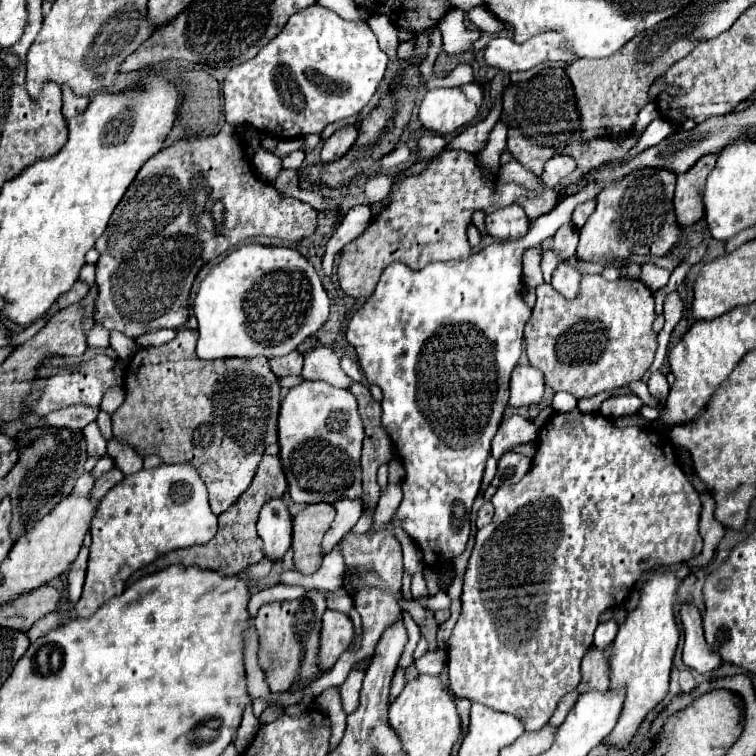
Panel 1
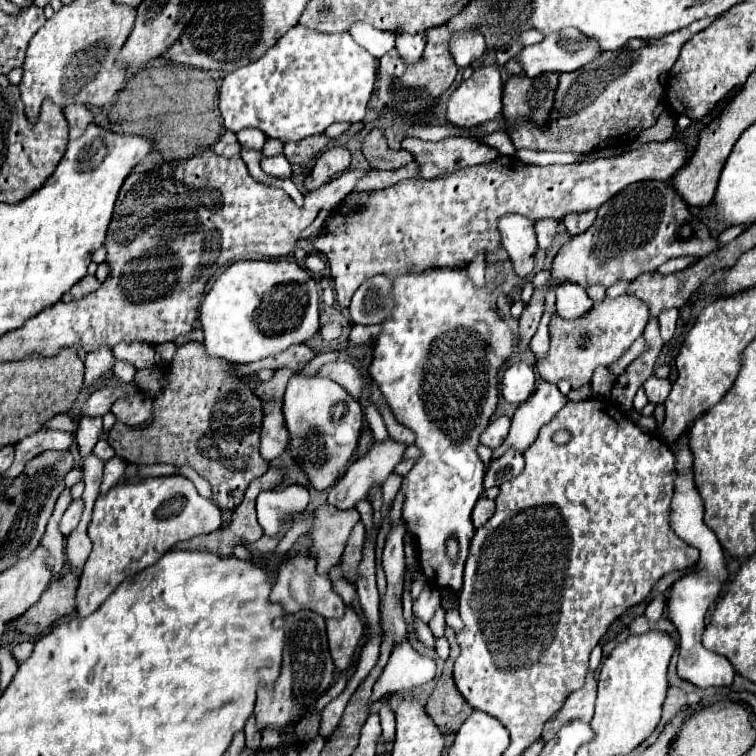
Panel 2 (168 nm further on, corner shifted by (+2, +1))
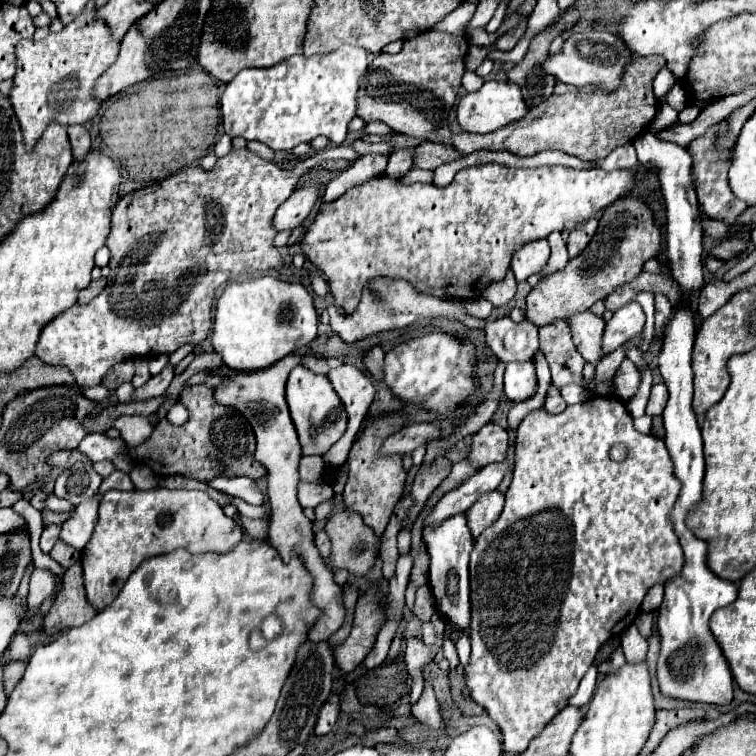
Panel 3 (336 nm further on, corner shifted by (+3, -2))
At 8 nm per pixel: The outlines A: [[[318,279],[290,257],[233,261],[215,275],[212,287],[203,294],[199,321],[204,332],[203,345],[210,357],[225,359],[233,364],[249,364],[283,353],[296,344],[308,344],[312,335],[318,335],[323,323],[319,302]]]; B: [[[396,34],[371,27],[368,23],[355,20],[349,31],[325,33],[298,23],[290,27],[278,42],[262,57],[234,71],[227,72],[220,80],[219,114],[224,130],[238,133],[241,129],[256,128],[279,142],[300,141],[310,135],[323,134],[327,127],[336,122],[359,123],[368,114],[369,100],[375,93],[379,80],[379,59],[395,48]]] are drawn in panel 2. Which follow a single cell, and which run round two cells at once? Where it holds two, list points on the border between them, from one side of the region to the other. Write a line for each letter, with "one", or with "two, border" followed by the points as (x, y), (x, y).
A: one
B: two, border (346, 32), (363, 46), (378, 60)

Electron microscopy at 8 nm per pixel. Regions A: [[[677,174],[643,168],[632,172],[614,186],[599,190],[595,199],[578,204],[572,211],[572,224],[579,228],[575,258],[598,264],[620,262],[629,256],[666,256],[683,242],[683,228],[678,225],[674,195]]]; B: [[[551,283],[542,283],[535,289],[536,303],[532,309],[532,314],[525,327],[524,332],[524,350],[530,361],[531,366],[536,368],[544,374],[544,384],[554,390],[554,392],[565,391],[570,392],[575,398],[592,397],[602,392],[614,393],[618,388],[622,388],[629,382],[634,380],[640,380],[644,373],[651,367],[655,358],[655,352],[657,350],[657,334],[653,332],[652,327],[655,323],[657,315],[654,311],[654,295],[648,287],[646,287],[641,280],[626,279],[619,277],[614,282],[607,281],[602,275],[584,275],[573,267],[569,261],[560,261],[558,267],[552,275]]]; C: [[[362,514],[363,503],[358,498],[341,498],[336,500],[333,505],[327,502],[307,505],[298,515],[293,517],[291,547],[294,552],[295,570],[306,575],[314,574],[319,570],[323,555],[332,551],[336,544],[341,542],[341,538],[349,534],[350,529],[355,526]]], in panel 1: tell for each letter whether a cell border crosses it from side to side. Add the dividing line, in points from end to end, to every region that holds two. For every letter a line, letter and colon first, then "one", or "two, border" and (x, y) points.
A: two, border (596, 199), (593, 212), (579, 229)
B: two, border (582, 276), (579, 294), (573, 299), (565, 298), (551, 283)
C: two, border (333, 504), (334, 518), (322, 539), (323, 554)

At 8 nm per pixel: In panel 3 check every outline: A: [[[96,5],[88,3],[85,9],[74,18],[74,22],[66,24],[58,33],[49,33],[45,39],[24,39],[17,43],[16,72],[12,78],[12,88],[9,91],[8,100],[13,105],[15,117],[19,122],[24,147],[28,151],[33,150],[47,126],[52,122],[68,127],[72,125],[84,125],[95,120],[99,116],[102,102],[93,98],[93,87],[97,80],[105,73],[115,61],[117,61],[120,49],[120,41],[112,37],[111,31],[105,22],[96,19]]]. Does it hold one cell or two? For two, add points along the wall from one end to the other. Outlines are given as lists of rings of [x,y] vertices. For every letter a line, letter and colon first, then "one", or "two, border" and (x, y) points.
A: one

